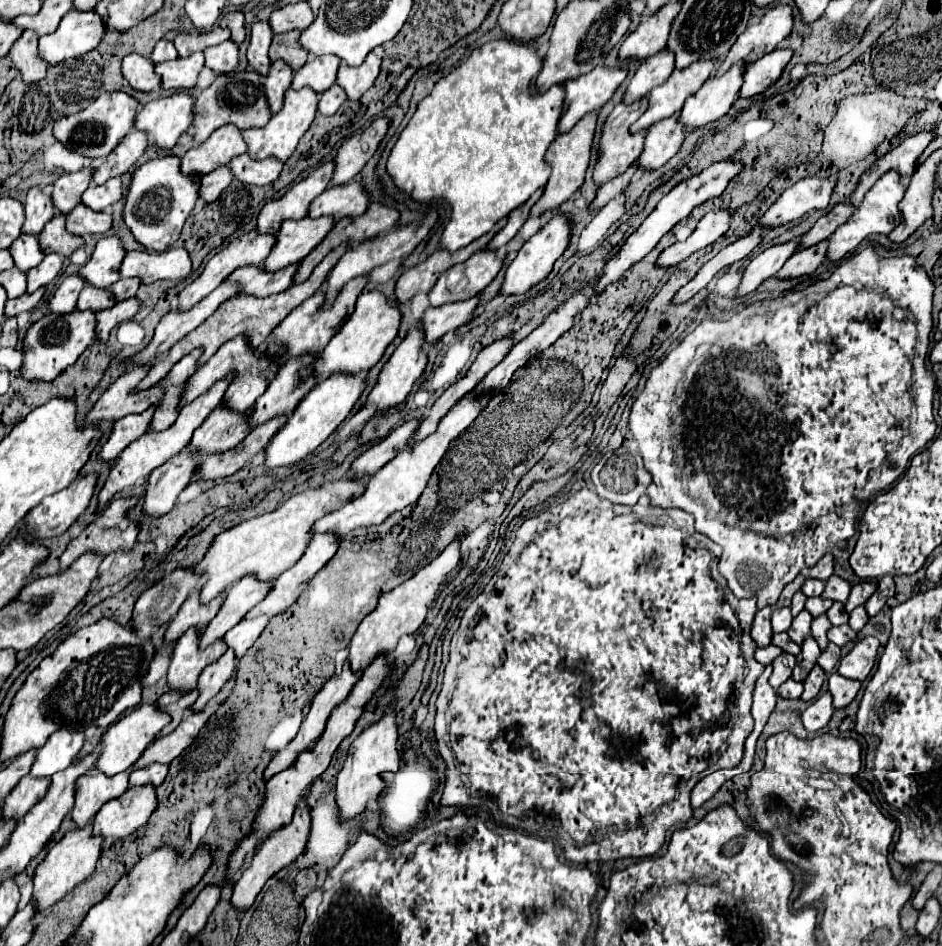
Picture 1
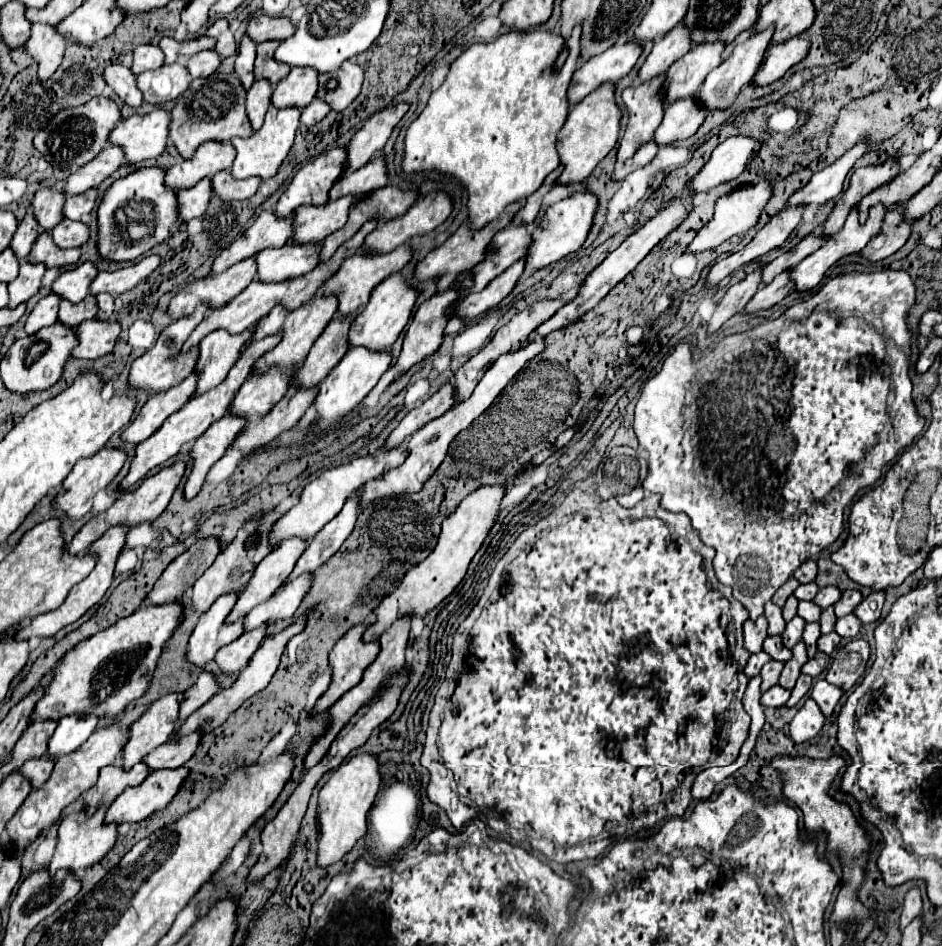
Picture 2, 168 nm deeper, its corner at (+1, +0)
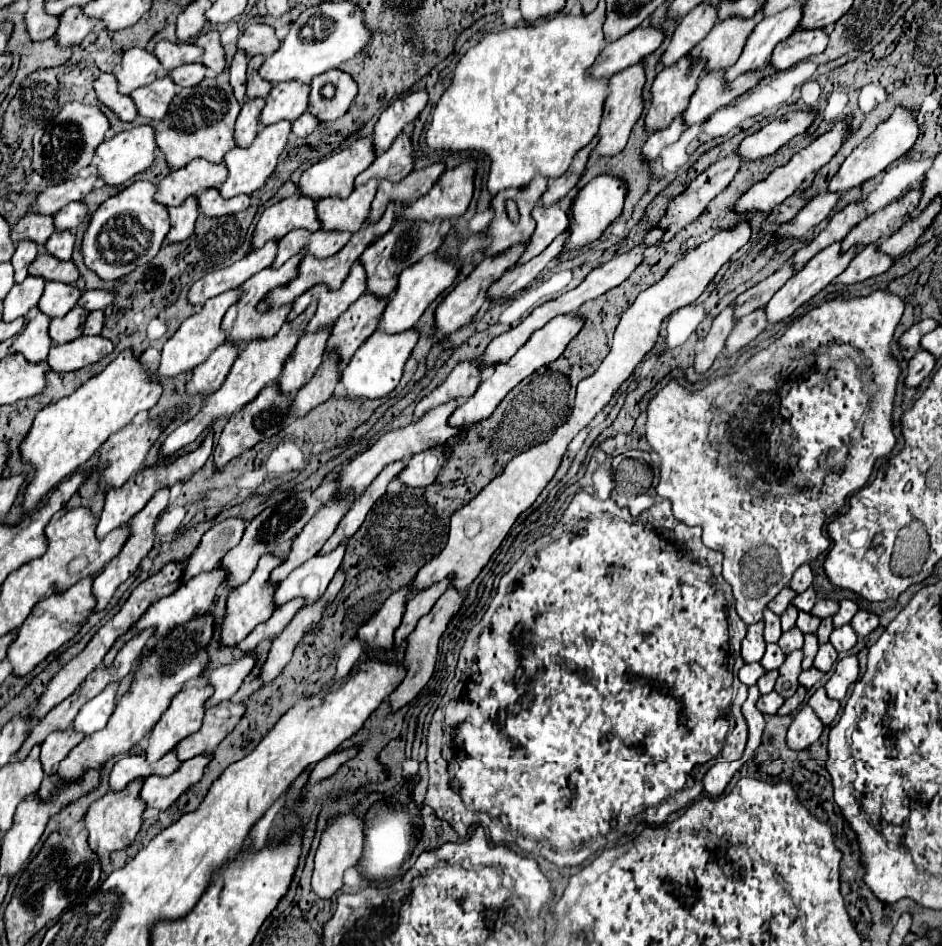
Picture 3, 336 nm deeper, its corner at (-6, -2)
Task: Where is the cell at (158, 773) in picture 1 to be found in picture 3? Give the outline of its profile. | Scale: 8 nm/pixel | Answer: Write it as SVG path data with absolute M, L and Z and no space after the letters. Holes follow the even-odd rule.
M223 701L217 707L207 709L201 729L179 741L177 747L173 749L177 759L187 761L201 753L213 751L223 741L223 737L227 737L235 729L243 711L245 711L243 705L233 701Z

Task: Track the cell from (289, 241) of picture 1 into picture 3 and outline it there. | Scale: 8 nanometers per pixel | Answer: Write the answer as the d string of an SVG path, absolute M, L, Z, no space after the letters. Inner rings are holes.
M367 181L365 185L353 189L353 193L345 199L329 197L317 201L317 219L323 231L347 231L355 233L361 229L369 205L375 197L377 181Z

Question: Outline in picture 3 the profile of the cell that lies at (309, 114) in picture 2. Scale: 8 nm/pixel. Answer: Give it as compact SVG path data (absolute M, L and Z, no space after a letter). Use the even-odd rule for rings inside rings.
M303 113L299 119L293 121L293 135L295 137L307 137L309 133L315 131L315 127L319 125L319 119L311 113Z

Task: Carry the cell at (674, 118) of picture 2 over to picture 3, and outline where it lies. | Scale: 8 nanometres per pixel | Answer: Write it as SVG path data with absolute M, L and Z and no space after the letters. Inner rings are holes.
M713 71L713 73L703 73L699 77L697 89L689 99L687 109L681 113L681 119L687 127L695 123L705 123L717 109L721 109L723 105L729 105L737 95L755 87L757 81L763 75L767 75L767 71L747 73L745 77L731 81L729 85L725 85L723 75L725 75L723 71Z

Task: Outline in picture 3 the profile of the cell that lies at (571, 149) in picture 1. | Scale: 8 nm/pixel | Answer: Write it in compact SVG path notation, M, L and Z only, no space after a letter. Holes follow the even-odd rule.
M633 65L629 69L623 69L621 73L615 73L613 77L607 79L607 85L609 85L609 95L605 99L605 105L603 105L603 119L601 119L601 125L599 125L599 143L597 147L593 149L593 155L597 157L607 157L607 155L617 155L623 151L627 139L629 139L629 133L631 133L631 127L635 125L635 121L639 119L641 111L643 111L643 101L641 101L641 89L643 89L643 83L645 83L645 73L643 73L643 65Z

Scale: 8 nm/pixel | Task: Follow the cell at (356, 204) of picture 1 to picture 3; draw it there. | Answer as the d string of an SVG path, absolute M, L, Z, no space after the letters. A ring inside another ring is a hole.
M401 133L393 145L375 157L375 161L355 179L355 187L367 183L369 179L387 179L391 183L399 183L405 175L413 171L413 149L407 133Z

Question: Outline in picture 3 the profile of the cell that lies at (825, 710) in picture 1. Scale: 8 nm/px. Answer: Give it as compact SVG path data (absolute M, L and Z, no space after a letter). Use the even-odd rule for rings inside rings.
M803 705L795 713L793 723L787 731L787 745L795 751L801 751L801 749L809 747L811 743L815 743L821 737L823 729L825 729L825 725L817 717L817 713L809 705Z

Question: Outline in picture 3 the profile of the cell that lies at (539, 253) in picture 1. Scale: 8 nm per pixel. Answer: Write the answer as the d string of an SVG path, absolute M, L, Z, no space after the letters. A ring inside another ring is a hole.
M599 175L599 177L591 179L583 189L579 189L571 209L567 211L567 215L569 215L569 237L567 237L563 249L571 251L575 247L597 241L603 235L603 231L621 215L625 191L627 191L627 183L621 181L619 177L613 177L613 175Z

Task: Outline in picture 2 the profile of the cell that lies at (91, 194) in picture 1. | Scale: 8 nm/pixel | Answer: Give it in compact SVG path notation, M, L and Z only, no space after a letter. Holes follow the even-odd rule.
M90 189L90 191L82 193L82 195L66 197L66 203L64 203L62 215L64 215L66 219L80 221L82 217L86 217L86 215L92 211L94 201L96 201L96 189Z

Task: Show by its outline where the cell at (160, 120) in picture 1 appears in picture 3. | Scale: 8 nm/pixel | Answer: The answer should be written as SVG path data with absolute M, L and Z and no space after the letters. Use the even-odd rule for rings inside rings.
M139 125L129 131L121 131L99 145L95 151L95 169L99 177L105 179L107 185L121 185L135 177L137 173L149 169L155 161L155 151L157 151L155 129L151 125Z

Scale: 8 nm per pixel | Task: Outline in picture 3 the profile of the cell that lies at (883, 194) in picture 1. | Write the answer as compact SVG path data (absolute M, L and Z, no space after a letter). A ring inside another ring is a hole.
M833 243L829 245L827 249L823 249L821 253L817 253L811 261L805 263L805 267L801 271L797 271L775 295L773 299L765 305L765 311L767 311L767 317L771 323L777 323L789 315L793 315L793 311L797 307L801 307L803 303L807 303L811 297L815 297L823 287L827 287L837 275L841 275L843 269L847 269L847 265L851 263L851 259L857 255L857 249L849 249L849 251L841 251L841 243Z

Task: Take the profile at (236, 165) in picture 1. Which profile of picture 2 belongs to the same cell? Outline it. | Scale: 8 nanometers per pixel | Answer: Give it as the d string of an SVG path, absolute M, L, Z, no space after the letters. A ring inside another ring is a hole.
M220 171L218 175L212 177L212 189L214 189L214 195L226 203L232 203L232 201L242 201L242 199L250 199L258 185L262 183L262 179L244 179L244 181L236 181L230 177L230 171Z

